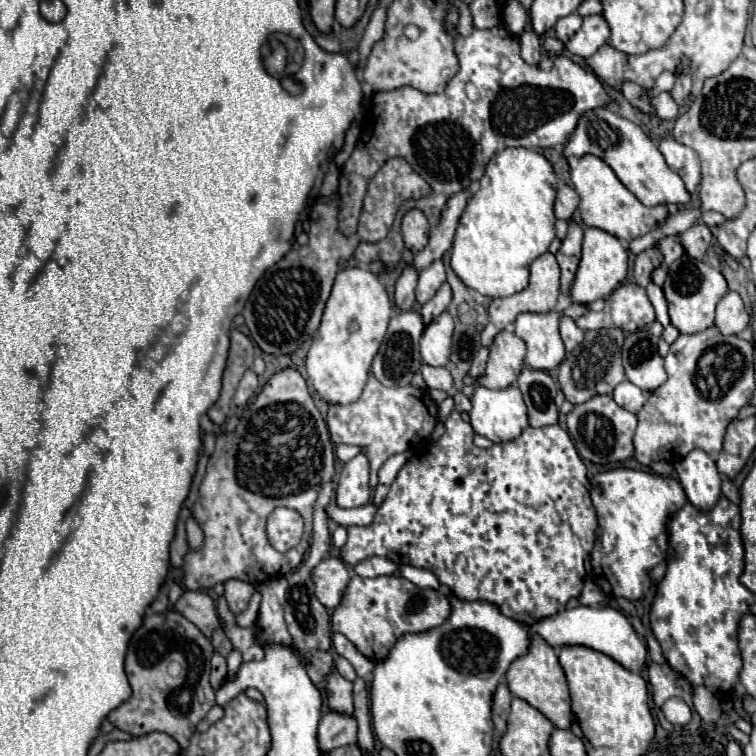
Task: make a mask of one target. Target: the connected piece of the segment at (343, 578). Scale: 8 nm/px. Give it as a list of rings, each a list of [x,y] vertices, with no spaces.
[[[328,557],[314,569],[316,597],[328,609],[336,609],[340,605],[348,581],[350,581],[348,569],[344,561],[338,557]]]

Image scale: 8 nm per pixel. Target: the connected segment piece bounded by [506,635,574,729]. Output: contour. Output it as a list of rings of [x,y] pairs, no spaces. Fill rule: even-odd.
[[[540,635],[532,637],[532,647],[526,655],[518,657],[508,673],[508,687],[512,691],[512,695],[528,701],[530,705],[534,705],[540,713],[544,713],[546,717],[550,717],[550,721],[554,723],[556,729],[570,729],[574,715],[572,715],[572,703],[570,703],[570,691],[568,691],[568,681],[564,675],[564,669],[558,661],[558,655],[554,651],[554,647],[550,647]]]

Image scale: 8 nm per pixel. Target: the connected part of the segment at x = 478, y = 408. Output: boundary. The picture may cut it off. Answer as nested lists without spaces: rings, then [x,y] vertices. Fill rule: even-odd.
[[[516,385],[508,387],[508,389],[486,389],[486,387],[478,387],[472,395],[472,411],[470,411],[470,423],[474,427],[474,431],[486,439],[490,439],[492,443],[504,443],[504,441],[512,441],[516,439],[526,427],[528,427],[528,415],[526,415],[526,405],[522,399],[522,393]]]

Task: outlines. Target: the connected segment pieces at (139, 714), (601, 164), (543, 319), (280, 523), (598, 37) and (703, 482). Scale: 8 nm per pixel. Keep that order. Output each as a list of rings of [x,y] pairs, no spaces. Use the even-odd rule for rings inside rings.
[[[148,613],[142,627],[132,635],[126,653],[126,675],[130,679],[132,697],[108,713],[108,721],[134,735],[162,731],[186,747],[196,723],[216,705],[210,687],[210,657],[214,647],[210,639],[180,613]],[[182,627],[182,633],[178,631]]]
[[[582,155],[580,159],[574,159],[570,167],[570,179],[574,183],[576,193],[580,195],[578,209],[584,225],[606,229],[608,233],[614,233],[618,239],[626,243],[632,241],[634,237],[646,235],[650,229],[662,225],[668,219],[666,205],[658,205],[658,207],[642,205],[636,199],[636,195],[624,187],[624,183],[616,177],[610,165],[596,155]]]
[[[571,303],[561,311],[550,313],[522,313],[516,319],[516,335],[526,343],[526,363],[534,369],[550,371],[558,367],[564,359],[564,343],[560,339],[560,315],[580,317],[586,313],[587,307]]]
[[[278,507],[270,517],[268,517],[268,539],[278,551],[288,551],[296,547],[302,539],[304,531],[304,521],[298,511]]]
[[[590,15],[584,17],[582,29],[566,43],[566,49],[572,55],[578,55],[582,59],[594,55],[610,37],[610,29],[602,15]]]
[[[702,449],[690,451],[676,465],[678,479],[686,491],[686,497],[698,509],[710,509],[720,497],[720,475],[716,463]]]

